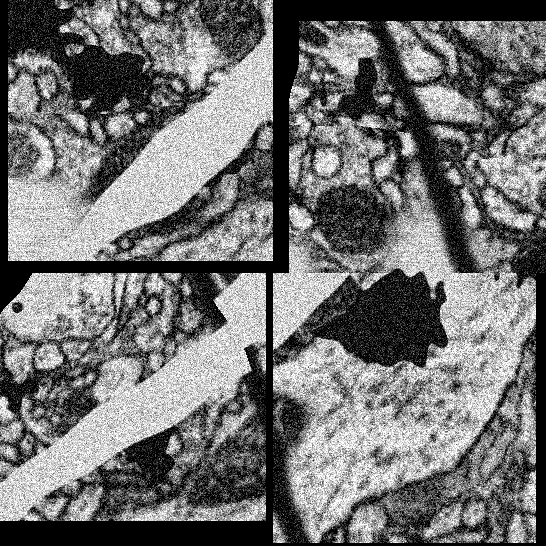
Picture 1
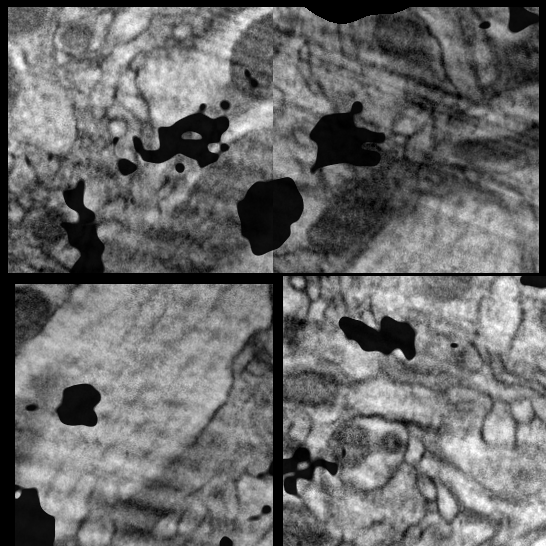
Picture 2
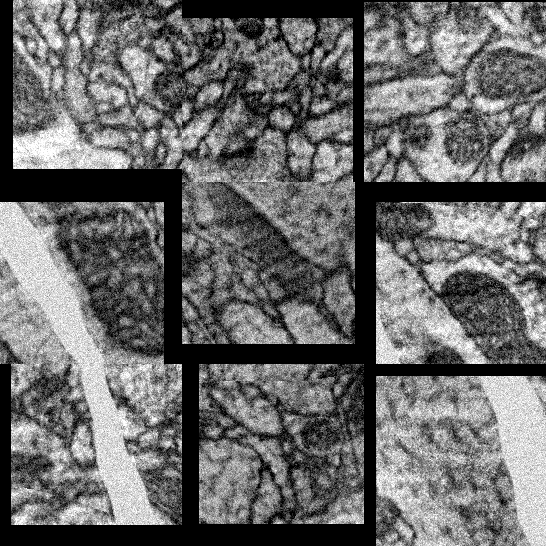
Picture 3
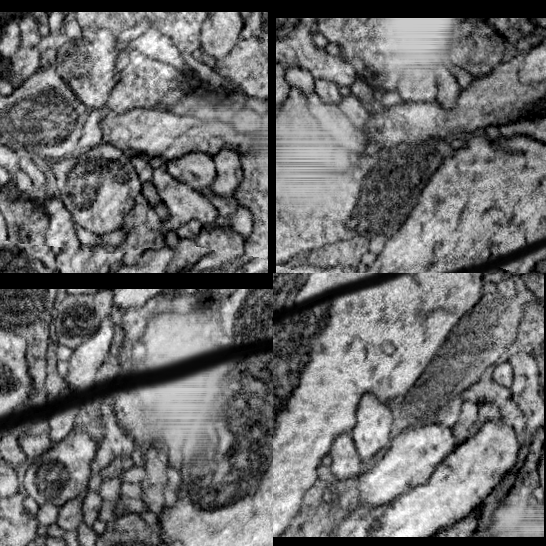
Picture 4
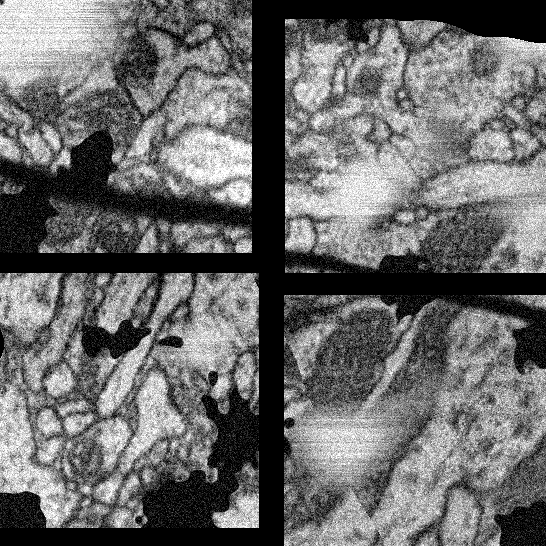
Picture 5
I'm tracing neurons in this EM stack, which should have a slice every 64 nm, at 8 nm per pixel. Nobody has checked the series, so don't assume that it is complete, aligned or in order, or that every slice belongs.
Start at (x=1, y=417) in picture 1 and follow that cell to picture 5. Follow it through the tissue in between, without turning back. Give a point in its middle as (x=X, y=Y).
(x=46, y=452)

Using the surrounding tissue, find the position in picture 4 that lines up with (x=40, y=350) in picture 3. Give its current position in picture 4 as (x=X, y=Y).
(x=302, y=453)

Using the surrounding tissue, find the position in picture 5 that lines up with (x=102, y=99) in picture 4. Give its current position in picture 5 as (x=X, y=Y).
(x=152, y=110)

